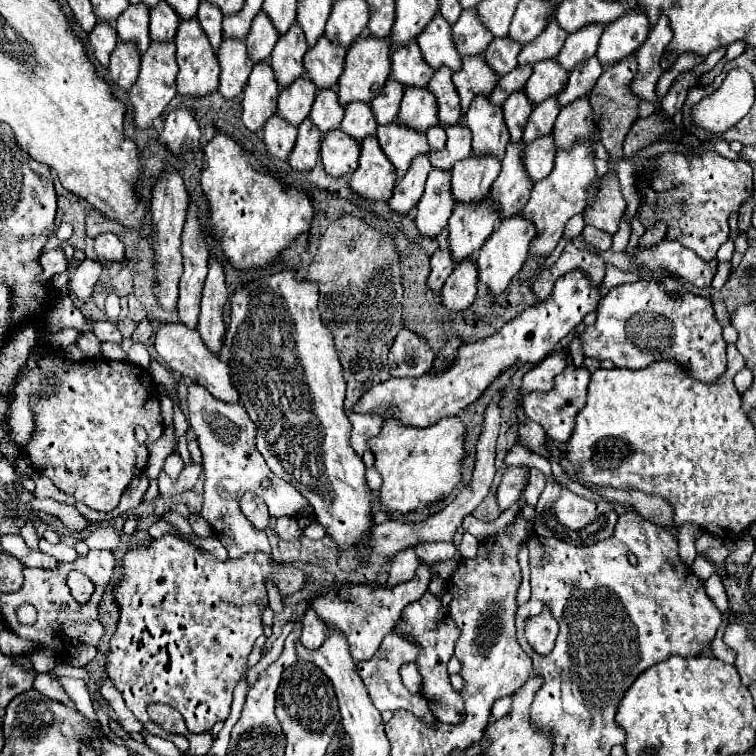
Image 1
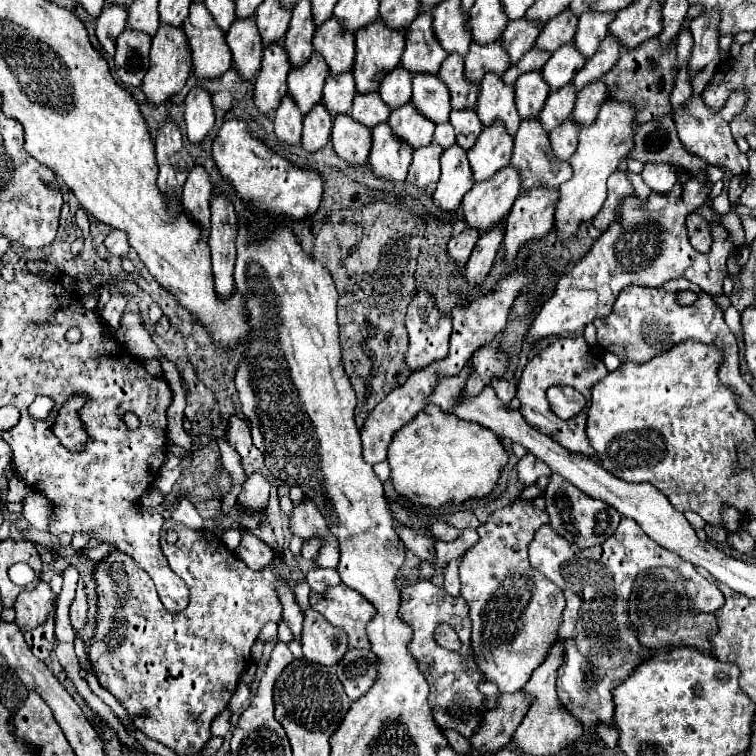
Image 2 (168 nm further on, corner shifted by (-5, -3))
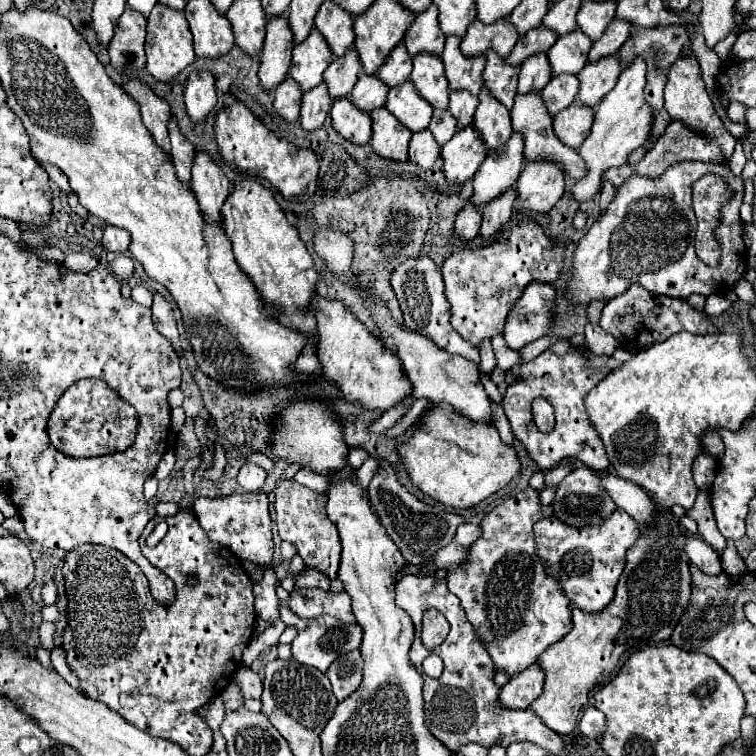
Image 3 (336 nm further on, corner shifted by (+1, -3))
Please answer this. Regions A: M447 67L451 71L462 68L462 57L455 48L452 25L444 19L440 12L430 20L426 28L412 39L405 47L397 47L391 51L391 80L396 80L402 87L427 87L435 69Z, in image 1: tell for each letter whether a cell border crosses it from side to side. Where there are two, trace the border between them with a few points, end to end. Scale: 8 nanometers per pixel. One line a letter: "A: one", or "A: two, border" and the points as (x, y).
A: two, border (417, 39), (417, 46), (422, 57), (434, 69)

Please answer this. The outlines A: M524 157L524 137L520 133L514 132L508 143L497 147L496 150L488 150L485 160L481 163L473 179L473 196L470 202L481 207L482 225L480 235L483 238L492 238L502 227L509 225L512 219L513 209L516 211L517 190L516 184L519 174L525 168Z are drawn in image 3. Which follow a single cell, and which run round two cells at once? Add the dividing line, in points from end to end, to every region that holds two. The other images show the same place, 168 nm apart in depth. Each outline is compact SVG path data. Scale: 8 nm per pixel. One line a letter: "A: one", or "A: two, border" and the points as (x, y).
A: two, border (515, 186), (510, 186), (481, 207)

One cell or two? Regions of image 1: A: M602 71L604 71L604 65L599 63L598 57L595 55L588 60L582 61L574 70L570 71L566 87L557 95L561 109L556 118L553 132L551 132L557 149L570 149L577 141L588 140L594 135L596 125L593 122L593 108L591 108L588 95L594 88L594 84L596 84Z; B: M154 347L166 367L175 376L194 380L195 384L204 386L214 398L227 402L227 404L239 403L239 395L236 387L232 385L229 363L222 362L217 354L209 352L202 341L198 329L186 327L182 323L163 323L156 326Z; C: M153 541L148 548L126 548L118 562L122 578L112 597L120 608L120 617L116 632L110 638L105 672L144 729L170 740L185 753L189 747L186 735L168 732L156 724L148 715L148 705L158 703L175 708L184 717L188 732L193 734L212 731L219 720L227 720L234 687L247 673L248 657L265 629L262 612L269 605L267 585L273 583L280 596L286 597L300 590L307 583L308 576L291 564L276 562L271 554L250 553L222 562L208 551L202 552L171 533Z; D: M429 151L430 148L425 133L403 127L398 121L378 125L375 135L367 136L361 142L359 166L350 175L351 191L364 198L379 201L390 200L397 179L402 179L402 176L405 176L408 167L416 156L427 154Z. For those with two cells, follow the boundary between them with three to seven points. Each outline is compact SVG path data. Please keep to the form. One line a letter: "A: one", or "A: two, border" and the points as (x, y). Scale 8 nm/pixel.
A: two, border (587, 96), (575, 99), (561, 107)
B: one
C: one
D: two, border (375, 135), (383, 153), (394, 167), (397, 178)

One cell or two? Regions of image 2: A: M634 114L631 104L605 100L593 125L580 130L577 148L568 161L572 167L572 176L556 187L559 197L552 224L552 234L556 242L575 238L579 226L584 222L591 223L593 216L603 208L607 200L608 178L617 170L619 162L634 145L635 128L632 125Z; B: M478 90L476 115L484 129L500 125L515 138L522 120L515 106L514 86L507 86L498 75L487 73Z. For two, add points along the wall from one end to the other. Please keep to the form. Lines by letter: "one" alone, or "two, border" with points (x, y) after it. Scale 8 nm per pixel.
A: one
B: one

